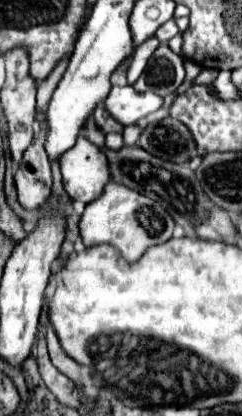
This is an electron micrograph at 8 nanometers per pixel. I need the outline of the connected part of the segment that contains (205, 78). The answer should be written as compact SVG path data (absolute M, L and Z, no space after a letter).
M202 68L202 72L192 80L192 86L196 86L196 84L212 84L214 82L214 78L218 76L218 70L210 70L210 68Z

